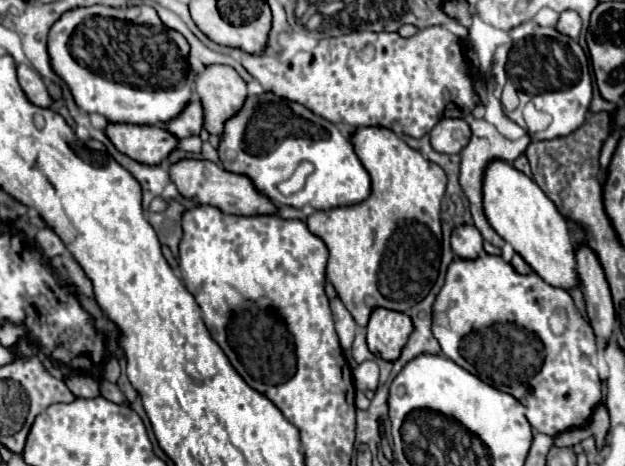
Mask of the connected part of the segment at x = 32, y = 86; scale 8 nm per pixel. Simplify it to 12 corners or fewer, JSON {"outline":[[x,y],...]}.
{"outline":[[17,64],[19,84],[31,104],[51,106],[43,80]]}

